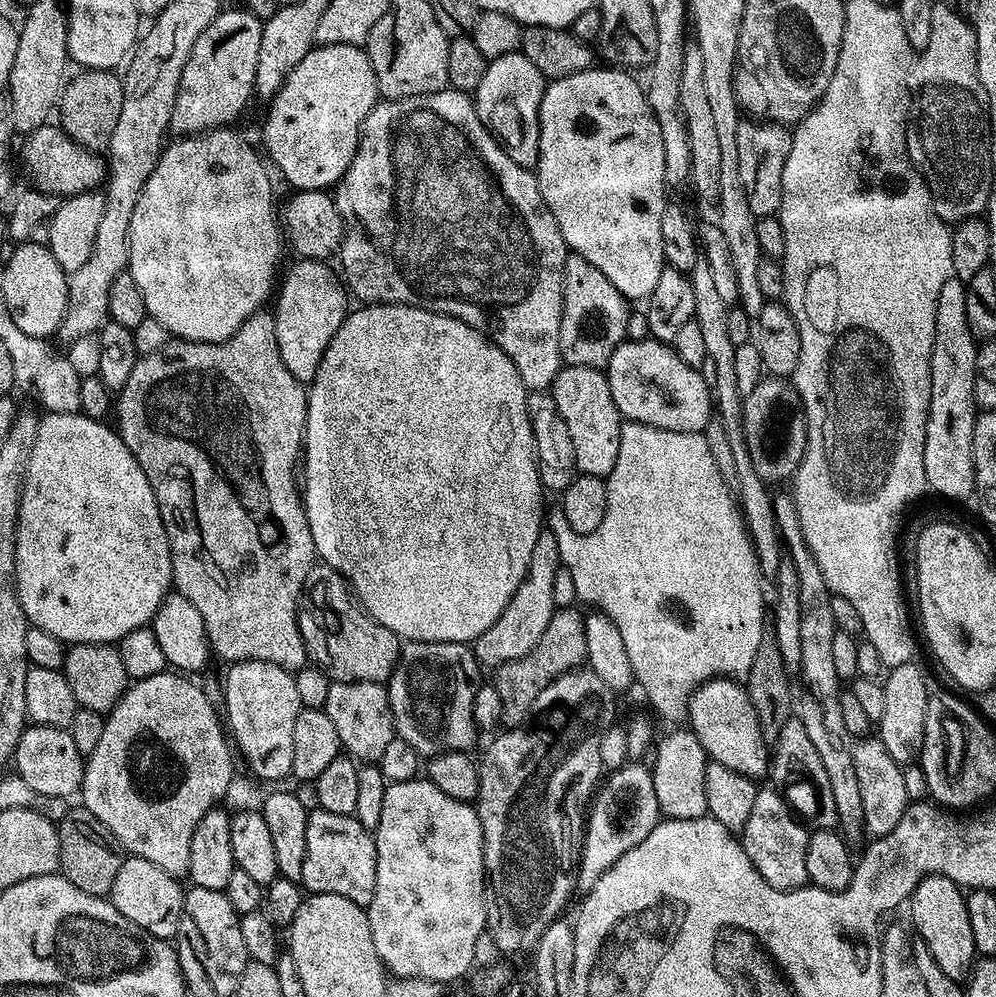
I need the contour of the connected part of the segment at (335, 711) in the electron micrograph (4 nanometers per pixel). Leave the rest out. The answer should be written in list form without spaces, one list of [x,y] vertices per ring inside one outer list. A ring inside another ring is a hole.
[[[341,680],[329,683],[327,686],[329,687],[328,693],[324,696],[322,709],[329,716],[331,722],[334,722],[341,749],[357,761],[379,762],[390,740],[397,737],[396,723],[392,717],[387,687],[384,684],[375,684],[374,682],[342,682]]]

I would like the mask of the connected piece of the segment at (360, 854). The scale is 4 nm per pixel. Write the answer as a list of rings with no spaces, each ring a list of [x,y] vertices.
[[[317,807],[306,822],[306,862],[299,883],[308,894],[342,894],[350,902],[367,906],[376,885],[376,842],[373,833],[356,821],[355,815],[332,814]]]

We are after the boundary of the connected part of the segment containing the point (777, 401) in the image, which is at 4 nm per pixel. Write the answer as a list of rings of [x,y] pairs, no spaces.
[[[764,378],[744,396],[744,437],[754,470],[769,485],[795,477],[808,450],[808,421],[800,395],[787,379]]]

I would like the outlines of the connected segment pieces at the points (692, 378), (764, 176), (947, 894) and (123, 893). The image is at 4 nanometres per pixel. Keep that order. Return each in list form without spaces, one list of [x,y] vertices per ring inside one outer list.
[[[625,339],[623,344],[618,345],[606,369],[610,394],[614,394],[614,406],[618,406],[621,417],[625,421],[633,420],[671,432],[703,432],[714,416],[714,392],[699,368],[686,366],[686,362],[678,358],[675,348],[661,344],[659,340],[632,339]]]
[[[756,118],[741,119],[737,128],[738,142],[738,174],[742,176],[742,190],[746,190],[746,202],[750,202],[750,210],[756,217],[776,216],[782,202],[782,169],[786,166],[786,158],[790,158],[792,132],[785,125],[775,122],[761,122]]]
[[[923,876],[912,891],[906,907],[912,911],[911,927],[915,935],[926,942],[926,950],[934,954],[938,970],[950,978],[963,981],[978,959],[974,946],[974,933],[970,930],[970,914],[966,914],[965,893],[960,885],[945,876]]]
[[[129,855],[118,870],[118,878],[114,878],[110,899],[117,910],[134,922],[134,926],[142,926],[144,932],[155,936],[157,940],[171,941],[180,931],[185,893],[180,884],[177,877],[166,874],[166,870],[154,866],[154,862]]]

